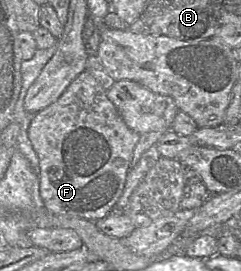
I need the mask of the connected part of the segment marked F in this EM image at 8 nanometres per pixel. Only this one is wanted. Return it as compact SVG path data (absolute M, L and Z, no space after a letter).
M89 72L79 74L54 102L33 116L28 128L28 137L39 161L40 195L45 209L91 221L97 221L116 209L139 135L125 124L108 99L106 89Z

